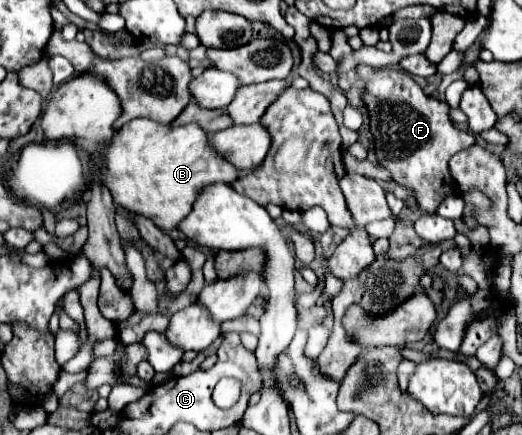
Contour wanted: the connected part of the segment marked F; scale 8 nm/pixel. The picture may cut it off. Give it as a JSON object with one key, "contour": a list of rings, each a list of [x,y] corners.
{"contour":[[[358,65],[356,73],[366,81],[362,101],[368,109],[378,163],[390,171],[398,185],[414,191],[420,211],[434,213],[446,195],[458,193],[458,185],[454,185],[448,171],[448,161],[458,149],[470,147],[476,141],[474,135],[458,131],[450,121],[450,107],[424,95],[422,87],[406,71]]]}

